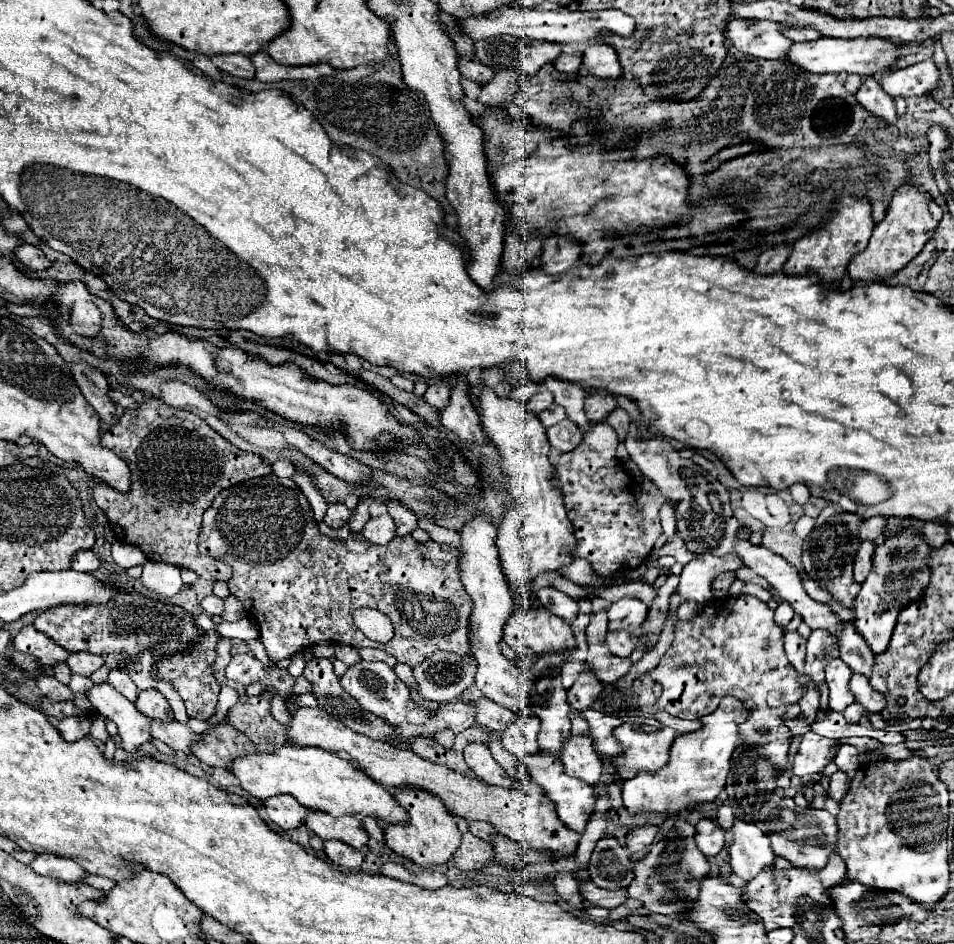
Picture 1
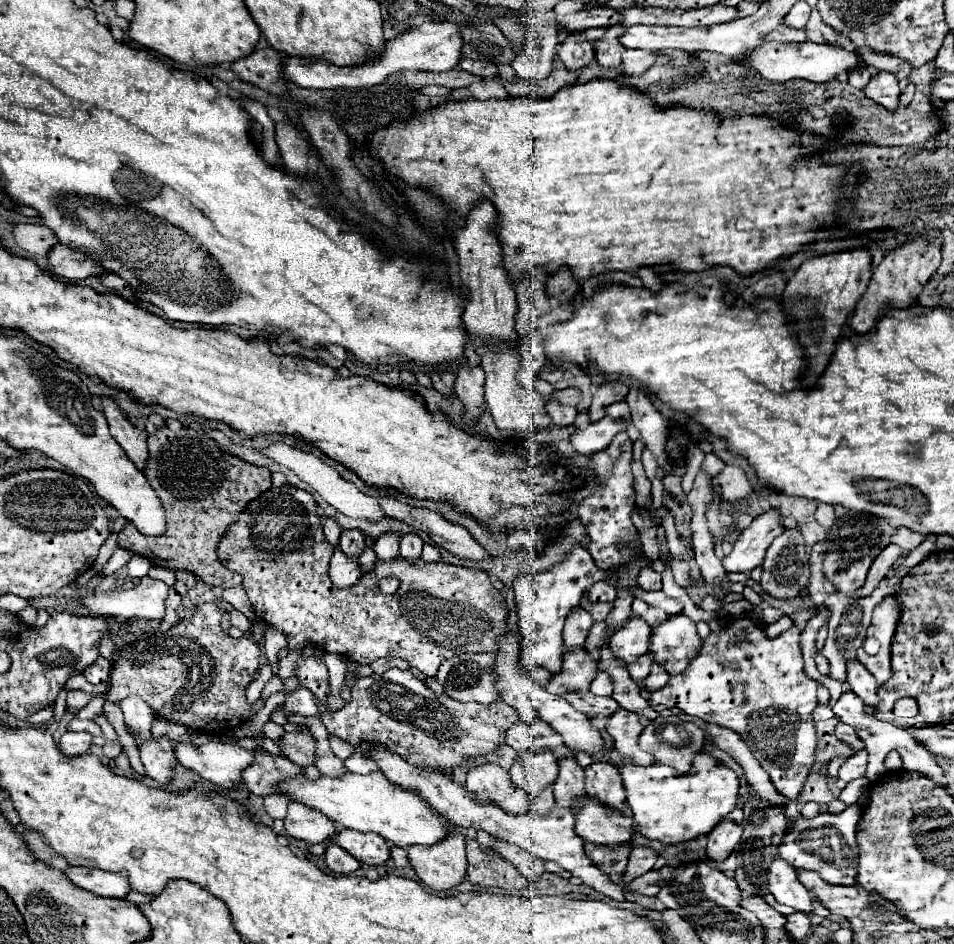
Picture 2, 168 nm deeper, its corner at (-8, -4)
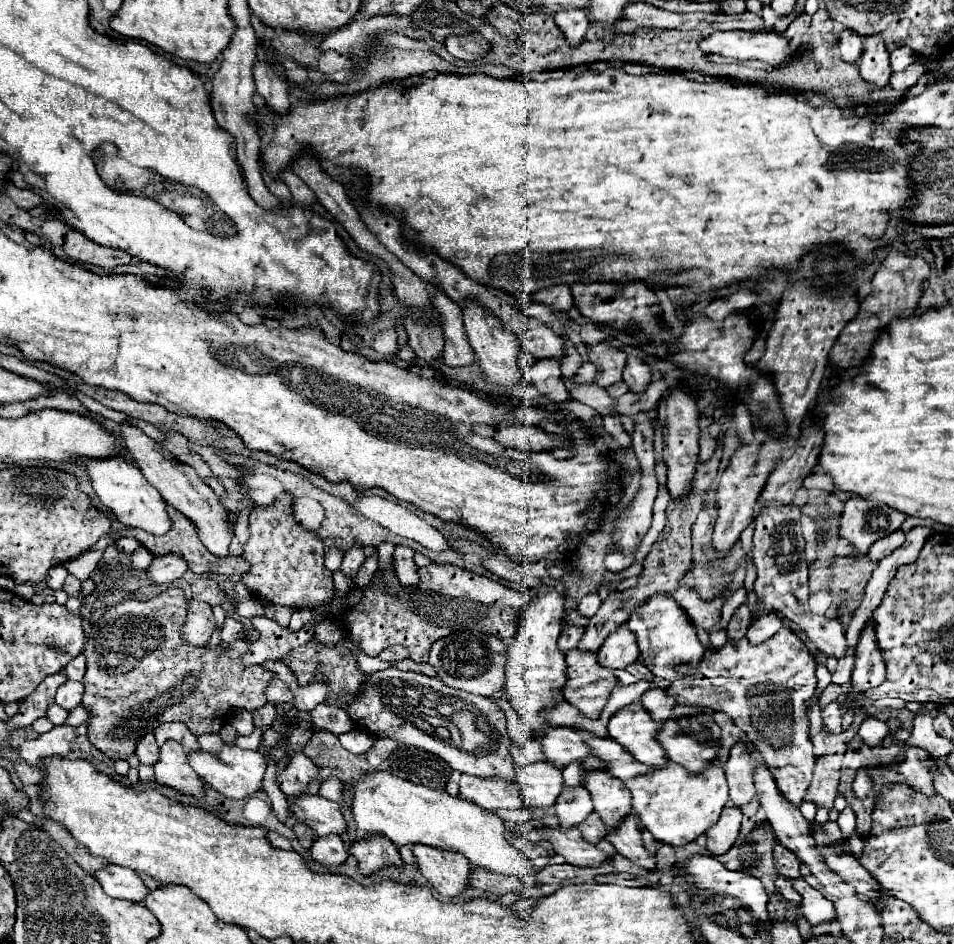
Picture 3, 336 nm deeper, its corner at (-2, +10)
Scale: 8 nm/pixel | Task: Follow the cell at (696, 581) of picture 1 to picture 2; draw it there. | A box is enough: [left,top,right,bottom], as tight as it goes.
[723,510,783,574]

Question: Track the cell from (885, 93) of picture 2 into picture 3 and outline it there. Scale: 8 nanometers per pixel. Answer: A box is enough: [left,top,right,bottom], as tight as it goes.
[859,36,891,86]

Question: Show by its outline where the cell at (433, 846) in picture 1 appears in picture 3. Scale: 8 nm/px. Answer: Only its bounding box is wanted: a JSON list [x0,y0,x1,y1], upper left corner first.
[413,844,471,898]

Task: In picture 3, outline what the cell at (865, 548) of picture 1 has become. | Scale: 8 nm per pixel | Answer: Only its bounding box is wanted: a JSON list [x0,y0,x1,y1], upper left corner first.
[867,530,905,560]

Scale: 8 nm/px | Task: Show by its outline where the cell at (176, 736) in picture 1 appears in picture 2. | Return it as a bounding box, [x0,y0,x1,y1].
[175,742,253,788]

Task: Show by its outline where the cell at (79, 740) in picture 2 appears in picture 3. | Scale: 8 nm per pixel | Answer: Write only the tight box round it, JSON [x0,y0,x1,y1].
[19,726,77,766]

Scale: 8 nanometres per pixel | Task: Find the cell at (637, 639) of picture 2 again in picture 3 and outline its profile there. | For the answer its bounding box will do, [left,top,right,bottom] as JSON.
[597,624,639,668]

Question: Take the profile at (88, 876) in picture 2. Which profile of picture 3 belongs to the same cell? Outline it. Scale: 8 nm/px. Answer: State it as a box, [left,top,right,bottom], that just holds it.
[93,864,149,904]

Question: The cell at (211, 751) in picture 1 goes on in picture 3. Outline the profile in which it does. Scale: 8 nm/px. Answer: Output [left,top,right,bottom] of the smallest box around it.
[277,752,319,796]

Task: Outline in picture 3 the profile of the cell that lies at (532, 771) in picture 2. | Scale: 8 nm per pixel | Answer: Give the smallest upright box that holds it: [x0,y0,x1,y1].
[517,762,563,808]

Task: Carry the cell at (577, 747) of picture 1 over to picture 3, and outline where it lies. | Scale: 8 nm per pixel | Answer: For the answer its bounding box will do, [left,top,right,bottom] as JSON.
[585,770,631,830]

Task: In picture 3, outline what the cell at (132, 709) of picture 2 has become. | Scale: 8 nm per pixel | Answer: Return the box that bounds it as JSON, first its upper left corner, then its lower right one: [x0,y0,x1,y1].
[137,732,159,766]

